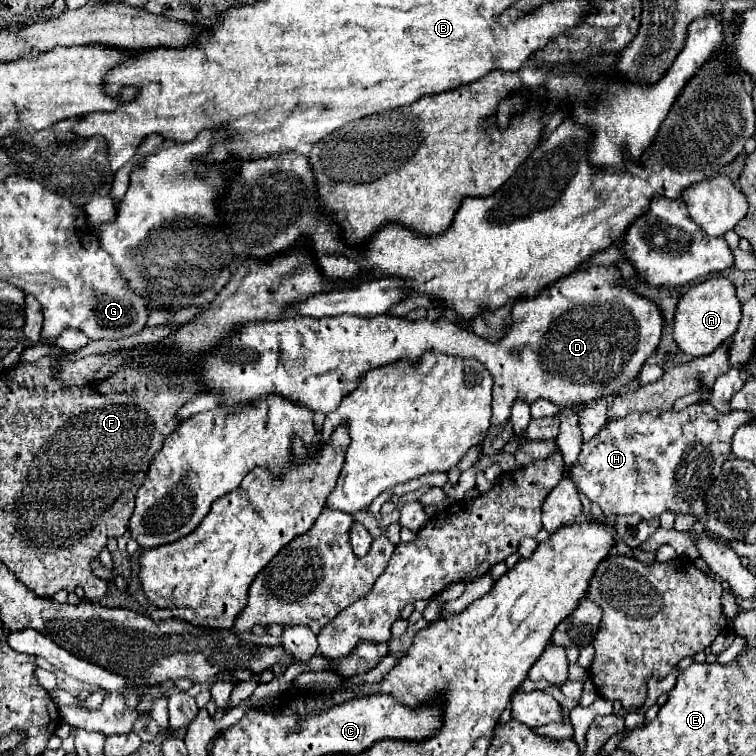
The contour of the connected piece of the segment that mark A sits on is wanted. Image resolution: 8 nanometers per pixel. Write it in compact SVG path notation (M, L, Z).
M714 276L700 284L694 284L678 302L674 316L674 340L682 348L682 352L690 356L708 356L722 342L734 336L740 324L740 300L736 296L736 288L728 278Z

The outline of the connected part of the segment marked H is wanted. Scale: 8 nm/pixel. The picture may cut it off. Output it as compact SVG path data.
M700 390L704 402L696 402L682 412L646 412L608 420L606 426L590 440L582 444L576 464L570 468L574 484L602 508L608 516L638 514L642 518L660 516L664 510L690 512L694 516L704 514L704 492L708 484L720 474L722 464L730 456L730 442L744 422L752 420L750 412L718 412L710 402L710 390Z

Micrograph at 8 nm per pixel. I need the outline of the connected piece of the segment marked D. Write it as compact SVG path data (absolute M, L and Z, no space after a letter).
M594 266L594 268L586 268L586 270L576 270L568 276L562 276L560 280L556 280L554 284L542 288L534 298L518 298L512 306L512 312L510 312L510 326L506 328L504 336L498 340L498 342L490 342L478 334L474 334L472 330L468 330L466 326L460 326L456 322L450 322L450 320L444 320L444 316L436 318L436 320L426 320L426 318L420 318L420 320L406 320L406 318L398 318L398 316L392 316L392 314L382 314L382 316L374 316L374 318L356 318L356 316L334 316L334 318L308 318L308 316L286 316L282 320L276 320L276 322L250 322L246 326L242 326L238 330L236 336L232 336L230 340L226 340L224 344L220 344L216 350L212 350L204 362L202 362L202 378L206 380L206 384L210 384L208 388L216 394L222 394L222 404L226 404L228 408L234 408L238 404L250 404L254 402L256 398L260 396L266 396L266 394L282 394L282 396L292 396L292 400L308 406L312 412L322 412L322 414L328 414L328 412L334 412L338 406L340 406L340 400L352 392L352 388L356 388L356 384L360 384L360 376L364 376L364 372L372 370L372 368L380 368L384 364L396 364L400 360L410 360L410 362L418 362L422 360L422 356L426 352L446 352L448 356L462 356L462 358L474 358L478 360L480 364L486 366L486 370L492 374L494 378L494 402L492 402L492 420L490 424L492 426L498 426L498 424L504 424L508 418L510 418L510 412L512 412L512 406L516 400L524 400L526 404L532 404L536 402L538 398L546 398L550 402L554 402L556 406L560 408L576 408L580 404L588 404L592 400L598 400L598 398L606 398L610 394L618 394L622 386L626 386L628 382L632 382L634 378L638 378L640 374L640 368L644 366L644 362L652 356L652 352L656 350L658 342L660 342L660 336L662 336L662 326L664 326L664 320L662 320L662 314L658 310L656 304L652 304L650 300L634 294L632 290L628 290L620 278L620 272L614 268L614 266Z

